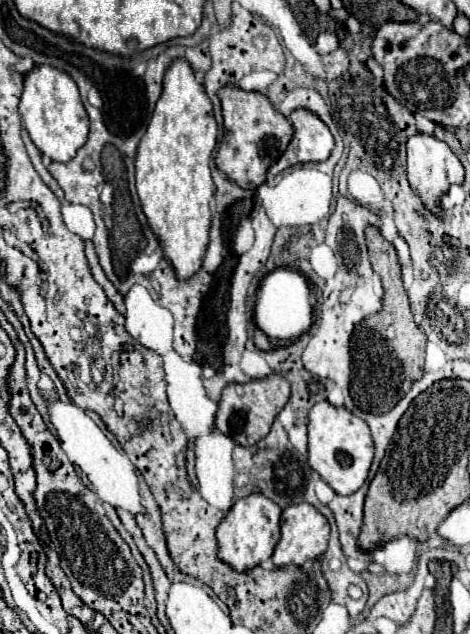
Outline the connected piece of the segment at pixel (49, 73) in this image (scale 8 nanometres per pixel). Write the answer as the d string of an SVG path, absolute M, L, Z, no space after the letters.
M35 65L31 71L25 73L19 115L37 149L43 155L49 155L53 161L65 163L73 159L77 149L83 147L83 143L87 141L89 117L83 107L79 89L69 73L51 69L51 65Z

